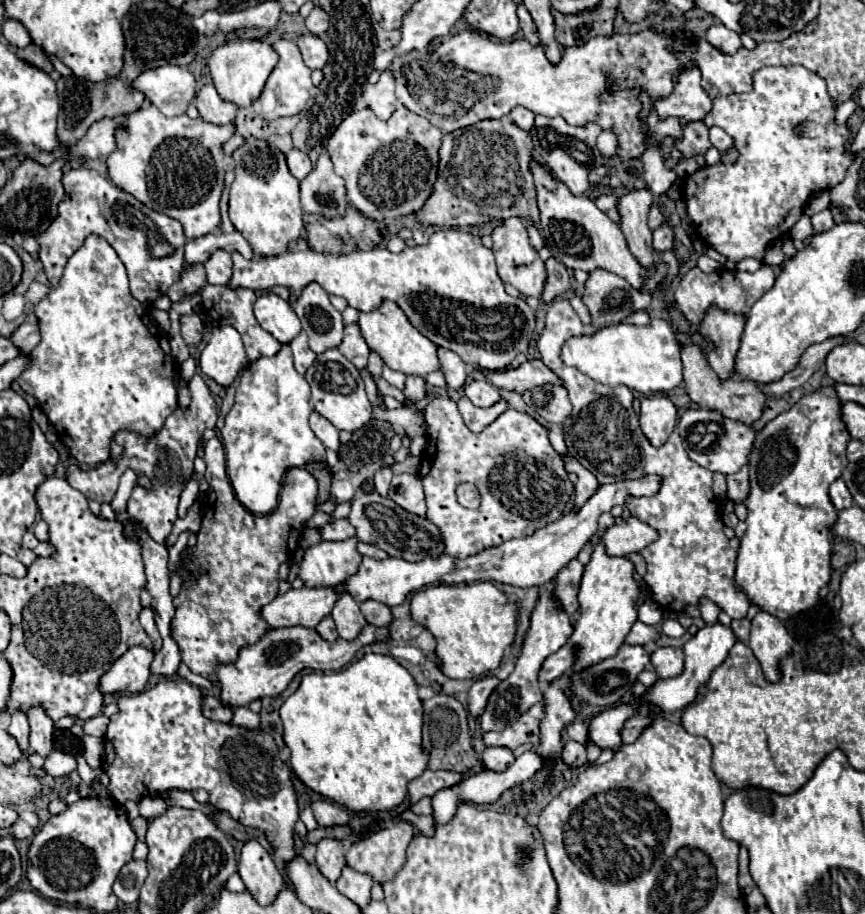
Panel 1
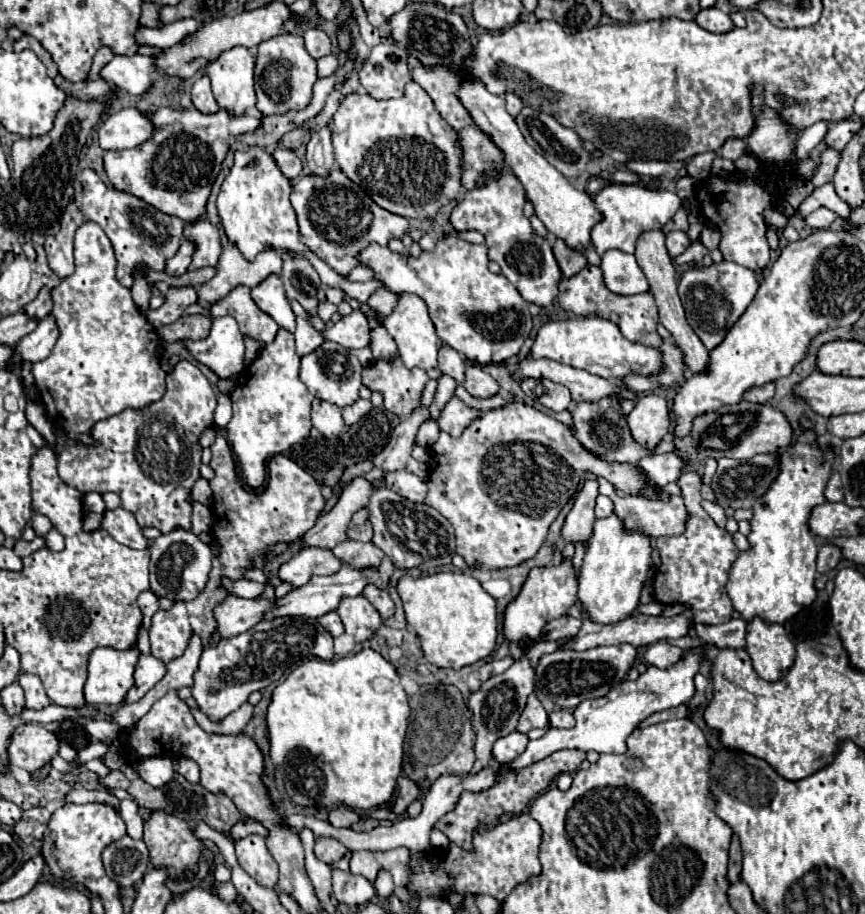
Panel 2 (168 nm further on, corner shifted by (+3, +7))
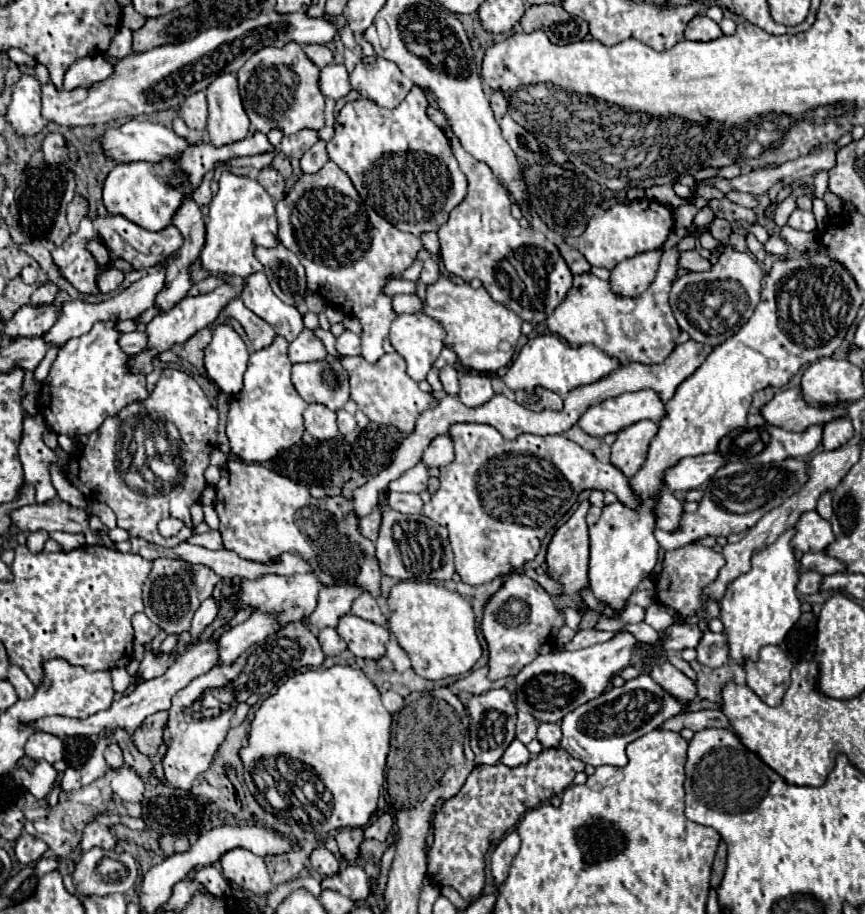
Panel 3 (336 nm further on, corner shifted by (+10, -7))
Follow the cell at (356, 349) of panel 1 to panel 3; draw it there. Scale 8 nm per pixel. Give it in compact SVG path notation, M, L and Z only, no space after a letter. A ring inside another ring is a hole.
M346 330L336 338L336 350L340 356L360 356L360 336Z

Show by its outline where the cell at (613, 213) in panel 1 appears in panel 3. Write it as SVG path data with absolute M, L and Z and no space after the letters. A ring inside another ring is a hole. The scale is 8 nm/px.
M640 200L640 202L630 202L630 204L616 204L606 214L594 216L590 220L582 238L578 240L578 250L586 256L586 260L592 266L614 268L616 264L620 264L622 260L626 260L634 254L654 250L660 244L664 244L668 234L672 232L672 228L674 228L672 212L654 200L652 202Z

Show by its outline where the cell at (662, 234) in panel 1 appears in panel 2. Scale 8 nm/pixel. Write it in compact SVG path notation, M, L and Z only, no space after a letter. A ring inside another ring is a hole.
M673 230L673 232L667 232L665 234L665 244L667 244L667 252L673 256L681 254L687 246L689 246L689 240L685 236L685 232L679 232L679 230Z

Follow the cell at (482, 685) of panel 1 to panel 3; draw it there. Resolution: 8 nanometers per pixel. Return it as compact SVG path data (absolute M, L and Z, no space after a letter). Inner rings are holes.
M512 572L504 578L498 592L494 592L482 614L482 636L488 646L488 668L490 680L516 676L526 664L530 664L538 654L552 652L556 648L556 634L564 624L564 616L556 610L552 596L532 578ZM516 600L520 602L516 614Z

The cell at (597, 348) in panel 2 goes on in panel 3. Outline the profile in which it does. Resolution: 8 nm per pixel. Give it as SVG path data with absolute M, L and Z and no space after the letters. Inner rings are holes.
M544 334L544 336L532 338L524 344L524 348L518 352L516 360L512 362L512 366L508 368L508 372L504 374L502 380L514 392L540 386L540 388L548 388L548 390L564 396L570 390L584 386L584 384L592 384L618 368L620 368L618 360L612 360L610 356L606 356L602 350L598 350L592 344L584 344L580 348L570 348L556 334Z

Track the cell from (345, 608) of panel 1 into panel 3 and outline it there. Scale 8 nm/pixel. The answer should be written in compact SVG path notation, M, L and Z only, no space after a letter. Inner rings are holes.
M346 614L340 618L336 630L356 658L380 660L382 656L386 656L386 644L390 632L384 626Z

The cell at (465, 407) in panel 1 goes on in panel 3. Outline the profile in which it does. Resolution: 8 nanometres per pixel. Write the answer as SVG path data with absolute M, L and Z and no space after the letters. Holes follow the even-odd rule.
M444 434L444 436L438 436L430 442L430 446L426 448L424 456L422 456L422 462L426 464L426 468L442 468L446 464L450 464L454 460L454 452L452 452L452 442L450 438Z

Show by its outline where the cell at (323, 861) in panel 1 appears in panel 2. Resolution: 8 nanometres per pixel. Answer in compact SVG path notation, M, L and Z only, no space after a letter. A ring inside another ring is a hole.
M317 838L315 840L315 856L325 862L325 864L333 864L337 860L341 860L345 856L347 848L337 842L335 838Z

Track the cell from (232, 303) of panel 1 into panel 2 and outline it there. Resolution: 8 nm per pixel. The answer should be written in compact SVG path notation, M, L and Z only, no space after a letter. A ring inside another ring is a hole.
M237 286L225 298L215 302L211 306L211 314L215 318L225 316L225 314L233 316L237 320L243 336L253 338L261 344L273 342L273 338L279 330L275 320L257 308L257 304L251 298L251 288L247 288L247 286Z

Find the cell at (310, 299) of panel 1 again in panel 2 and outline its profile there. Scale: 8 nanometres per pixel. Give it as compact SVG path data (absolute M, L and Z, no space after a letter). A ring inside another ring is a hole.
M283 252L283 272L281 272L285 292L289 298L295 298L307 312L307 316L317 316L317 306L327 300L325 288L315 272L303 256L291 256Z

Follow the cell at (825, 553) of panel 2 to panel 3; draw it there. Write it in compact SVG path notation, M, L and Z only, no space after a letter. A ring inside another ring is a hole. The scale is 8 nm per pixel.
M814 570L804 572L798 582L798 592L800 594L816 594L820 590L820 582L822 582L822 576L818 572L814 572Z

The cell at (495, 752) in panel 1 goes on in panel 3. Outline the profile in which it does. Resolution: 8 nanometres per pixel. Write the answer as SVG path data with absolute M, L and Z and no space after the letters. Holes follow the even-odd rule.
M514 738L514 742L508 746L504 756L500 758L500 762L506 764L506 766L522 766L528 760L530 760L530 752L528 752L528 748L518 738Z

